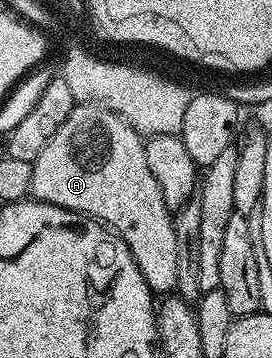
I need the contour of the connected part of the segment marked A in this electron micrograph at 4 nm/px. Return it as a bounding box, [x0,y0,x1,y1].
[30,102,176,296]

